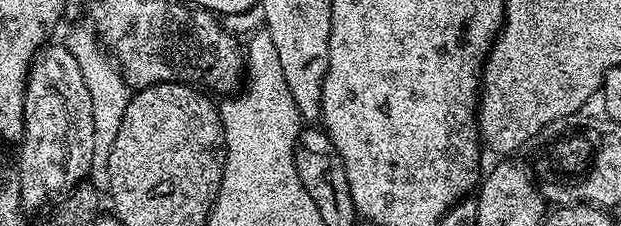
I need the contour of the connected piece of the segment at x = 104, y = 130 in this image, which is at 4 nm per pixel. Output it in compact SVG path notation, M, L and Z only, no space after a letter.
M83 23L83 25L70 28L62 39L62 45L75 58L80 73L83 74L84 85L87 86L88 93L92 97L93 155L87 180L89 186L96 188L100 195L104 195L109 192L111 187L107 171L108 153L111 152L112 144L116 141L116 134L119 133L120 123L124 117L124 109L127 108L129 103L130 89L123 81L118 65L114 63L105 48L99 43L92 27Z

